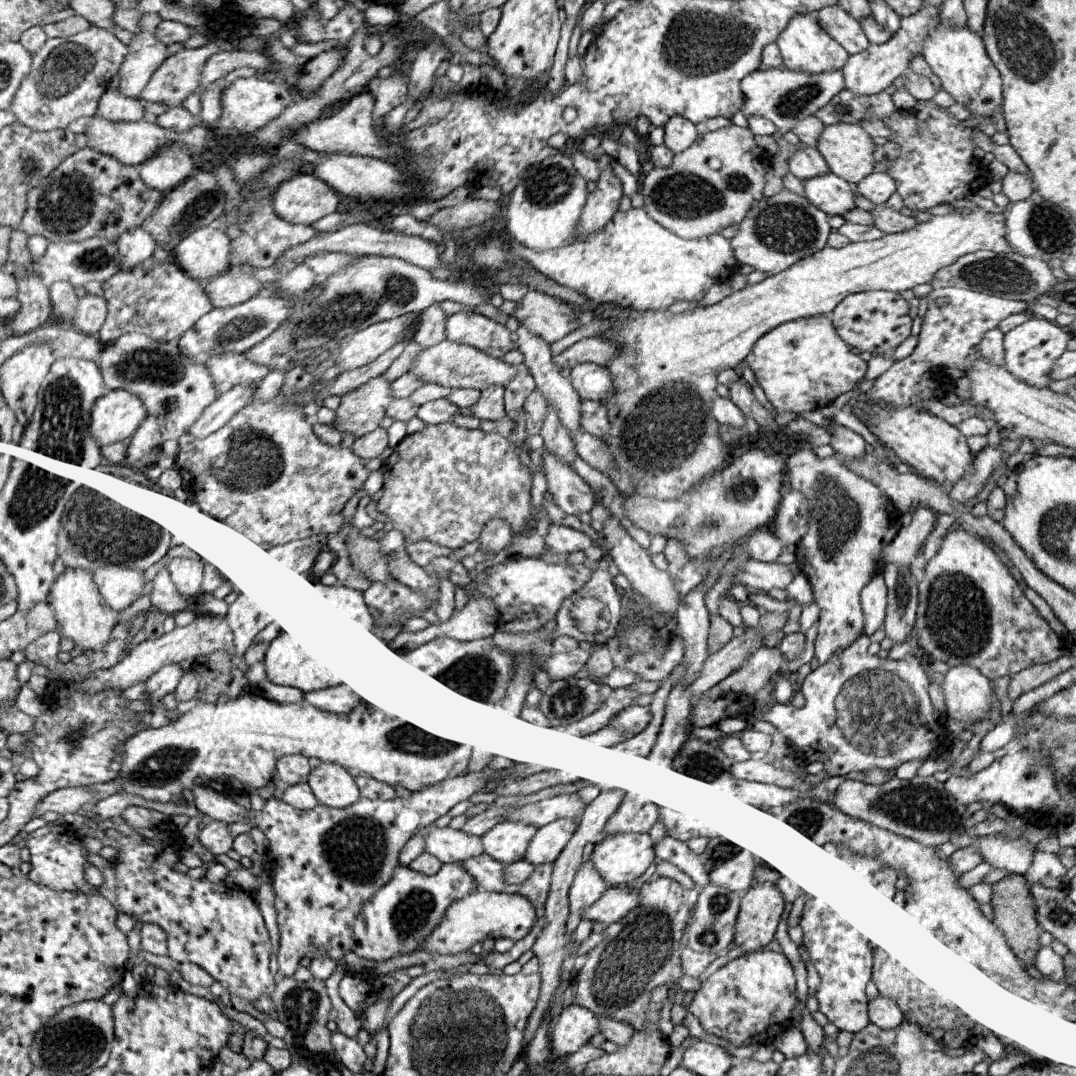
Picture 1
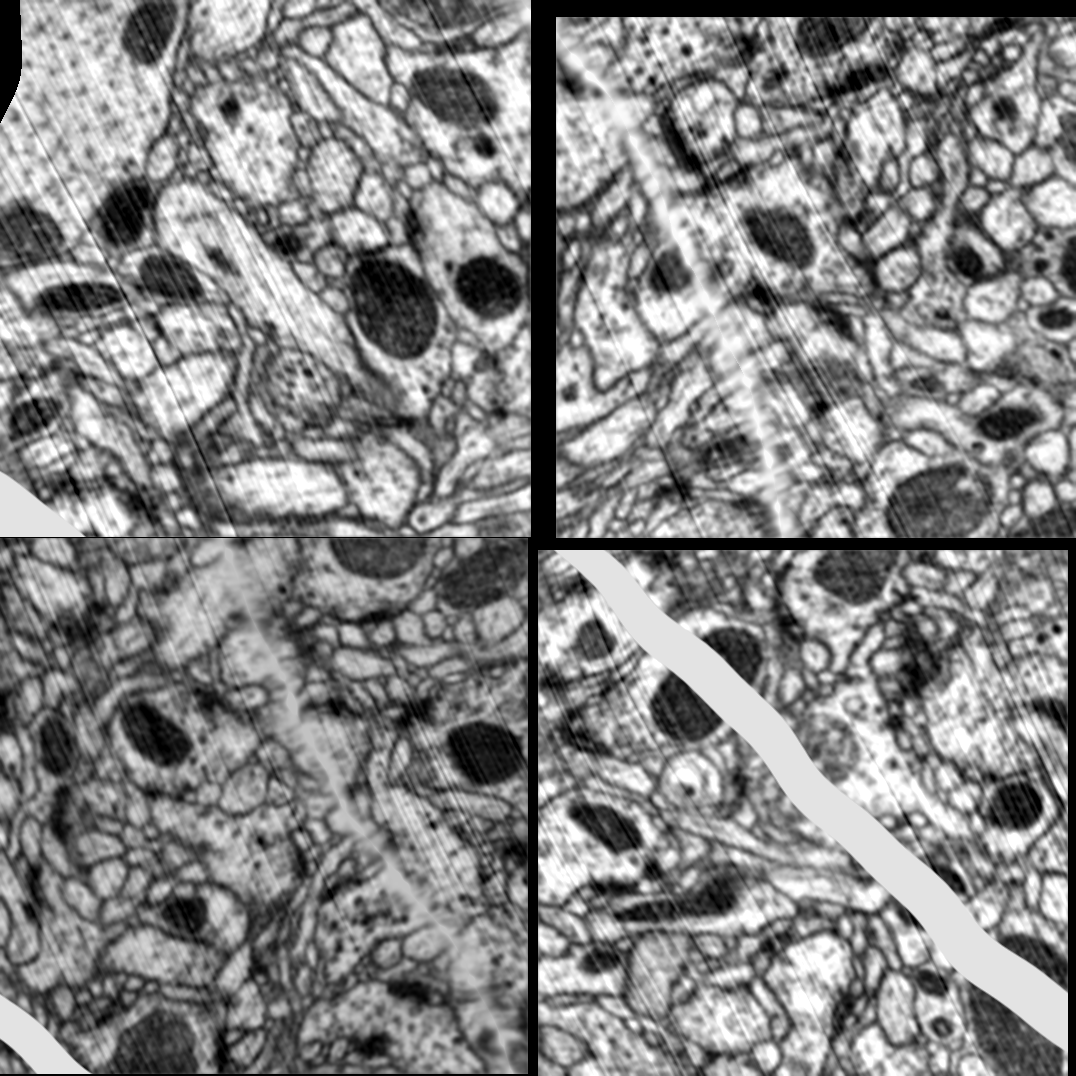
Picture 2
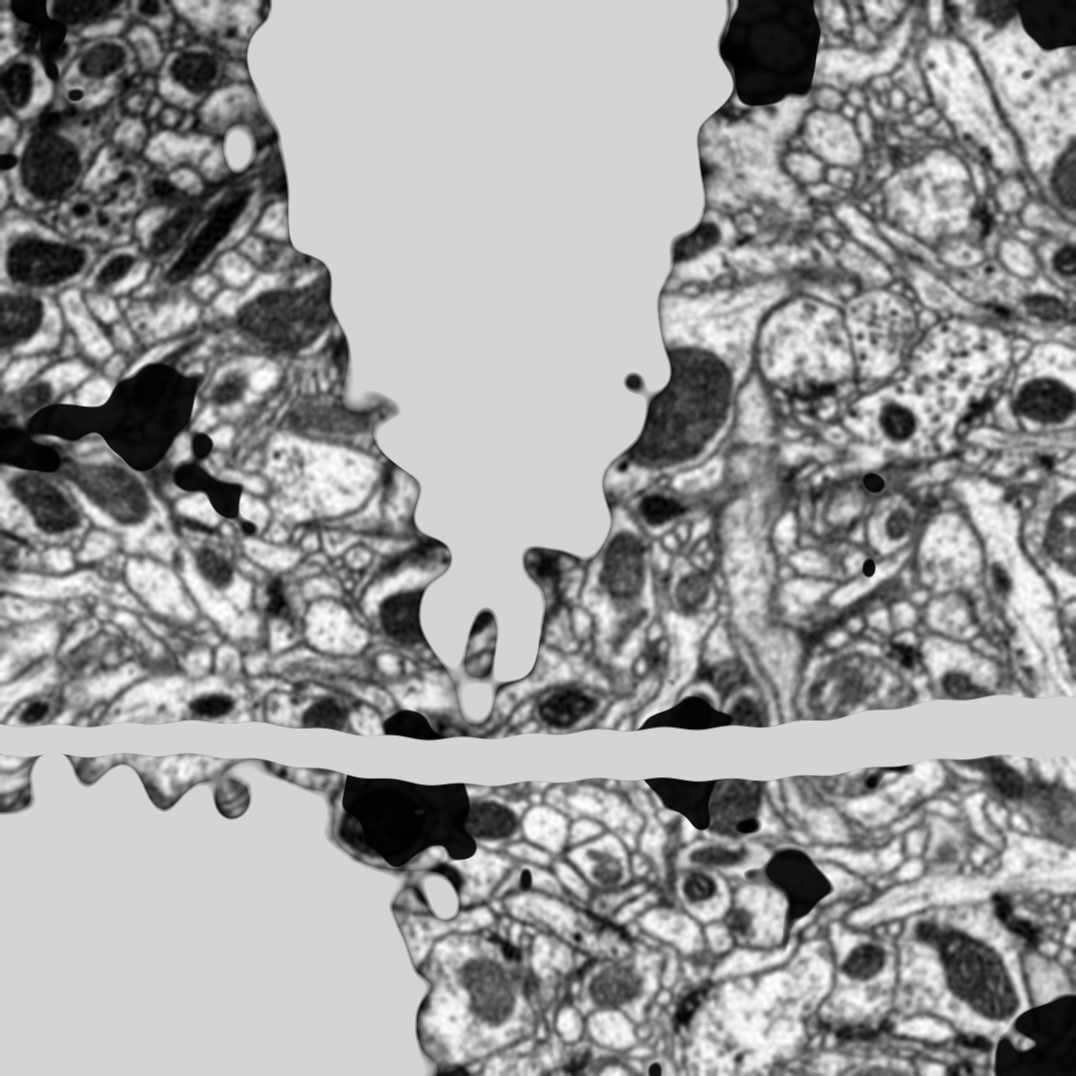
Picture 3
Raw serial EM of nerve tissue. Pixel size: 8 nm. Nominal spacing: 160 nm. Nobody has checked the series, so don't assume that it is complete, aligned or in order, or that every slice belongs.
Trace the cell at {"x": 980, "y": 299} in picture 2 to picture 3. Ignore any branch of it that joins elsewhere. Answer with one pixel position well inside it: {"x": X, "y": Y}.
{"x": 235, "y": 271}

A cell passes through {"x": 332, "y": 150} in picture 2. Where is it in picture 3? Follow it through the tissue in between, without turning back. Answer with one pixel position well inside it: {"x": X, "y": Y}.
{"x": 831, "y": 139}

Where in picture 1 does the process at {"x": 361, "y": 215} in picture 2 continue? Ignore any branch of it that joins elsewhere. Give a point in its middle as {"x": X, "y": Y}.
{"x": 831, "y": 194}

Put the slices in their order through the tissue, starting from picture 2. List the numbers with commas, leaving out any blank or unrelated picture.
2, 1, 3

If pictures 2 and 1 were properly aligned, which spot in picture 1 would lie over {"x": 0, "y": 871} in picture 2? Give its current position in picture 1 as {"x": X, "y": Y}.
{"x": 613, "y": 827}

